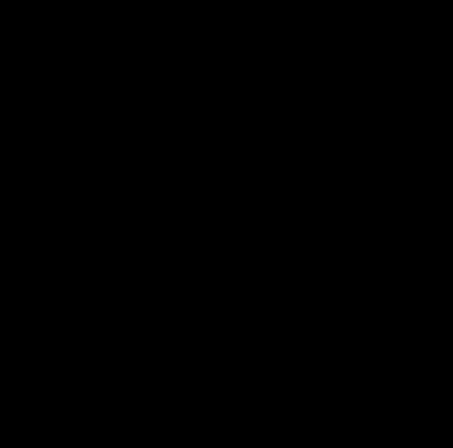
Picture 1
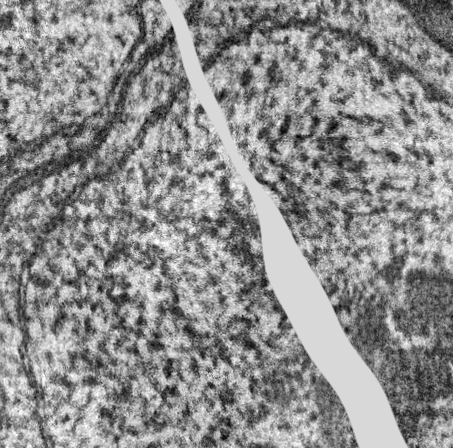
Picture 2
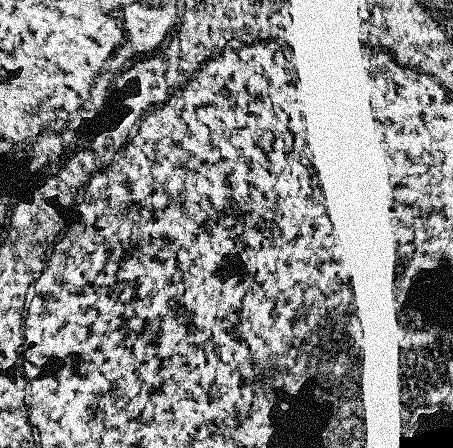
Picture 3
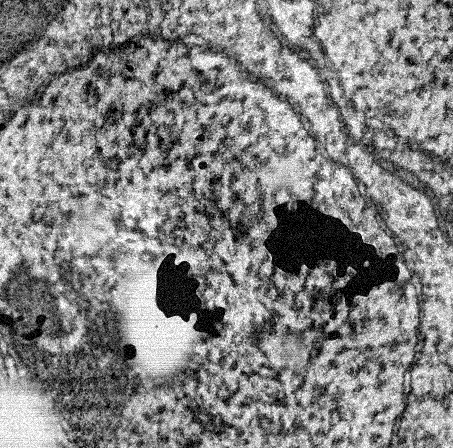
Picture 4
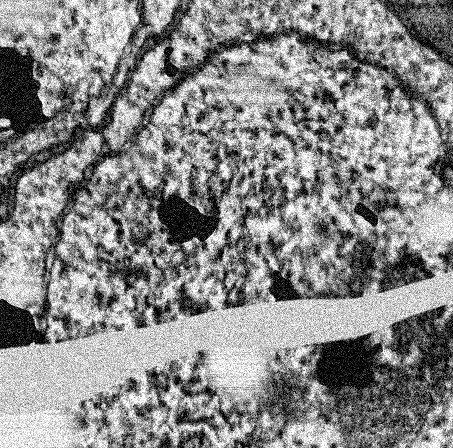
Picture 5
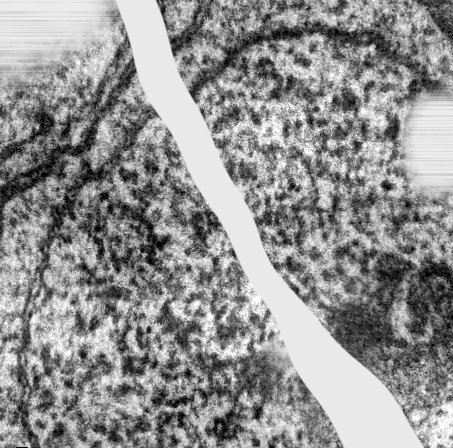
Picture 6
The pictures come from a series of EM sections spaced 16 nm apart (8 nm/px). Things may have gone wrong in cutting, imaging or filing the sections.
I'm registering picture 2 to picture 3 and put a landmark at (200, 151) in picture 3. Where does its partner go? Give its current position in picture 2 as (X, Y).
(198, 162)

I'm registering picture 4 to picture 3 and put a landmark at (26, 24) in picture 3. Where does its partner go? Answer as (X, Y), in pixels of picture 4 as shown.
(394, 33)

